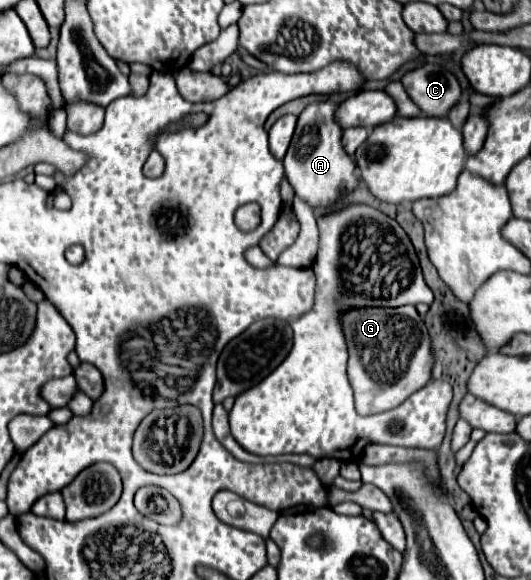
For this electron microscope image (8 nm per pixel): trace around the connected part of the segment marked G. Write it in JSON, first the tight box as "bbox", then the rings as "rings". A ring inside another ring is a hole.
{"bbox":[340,307,430,415],"rings":[[[416,307],[348,309],[340,317],[340,325],[348,345],[348,379],[354,389],[358,415],[374,415],[394,409],[430,381],[430,337]]]}

